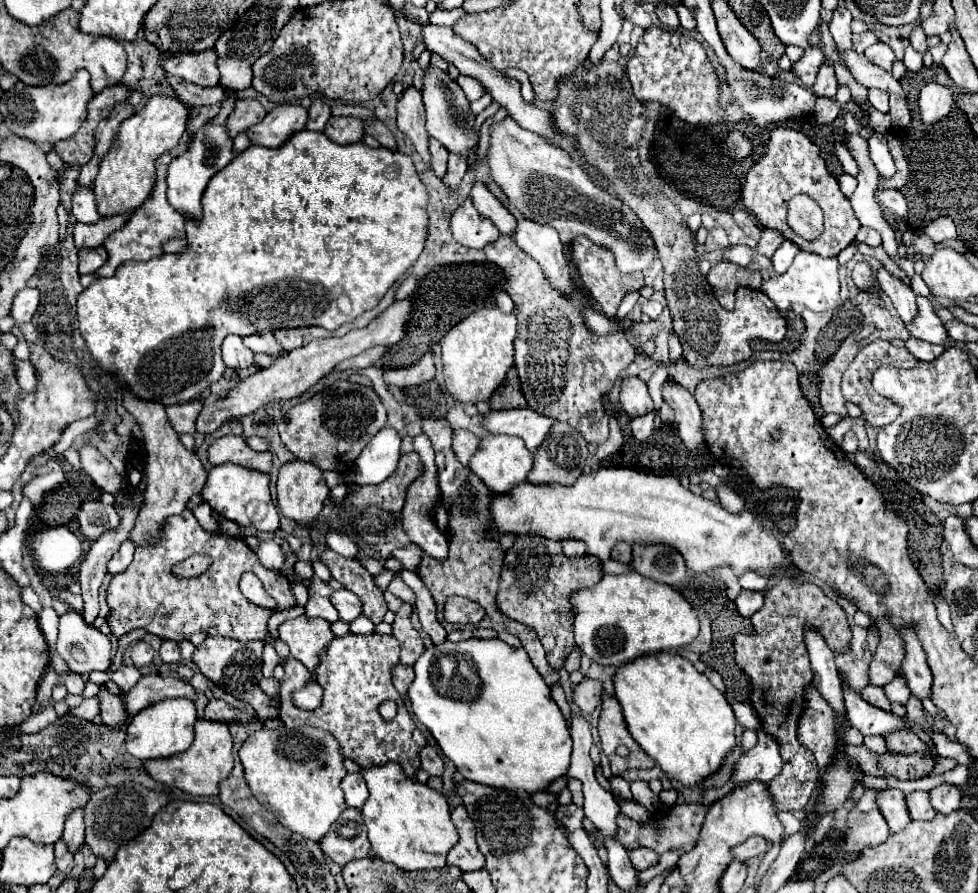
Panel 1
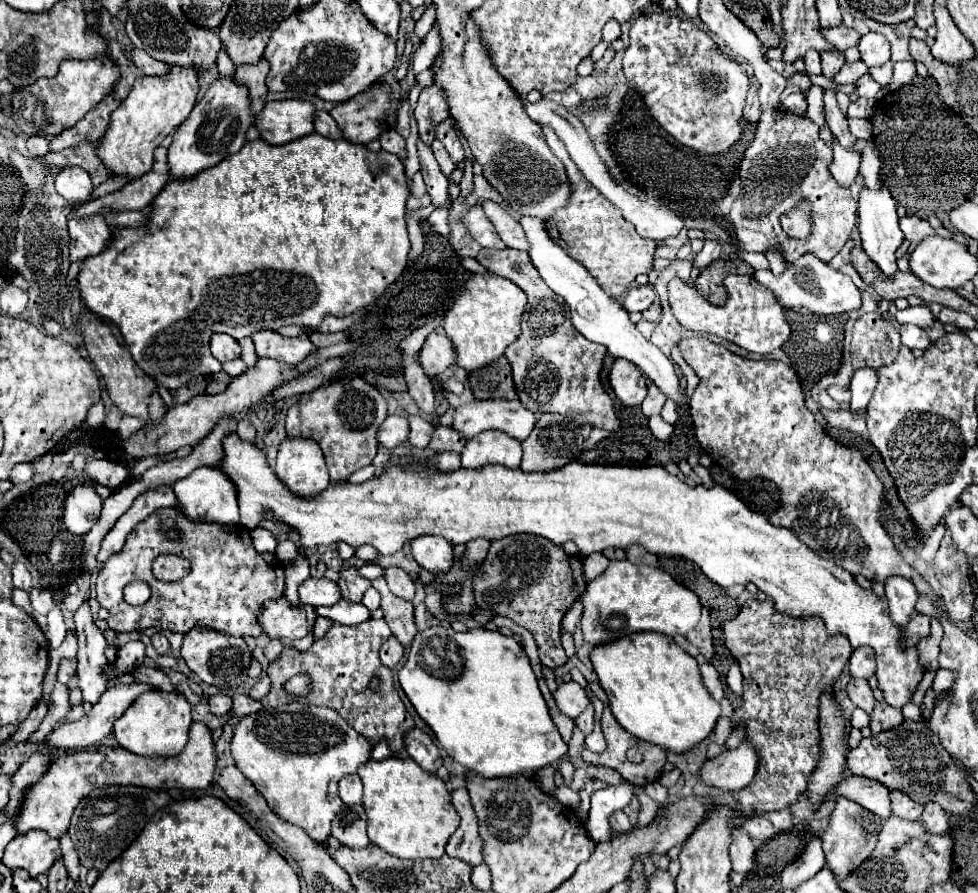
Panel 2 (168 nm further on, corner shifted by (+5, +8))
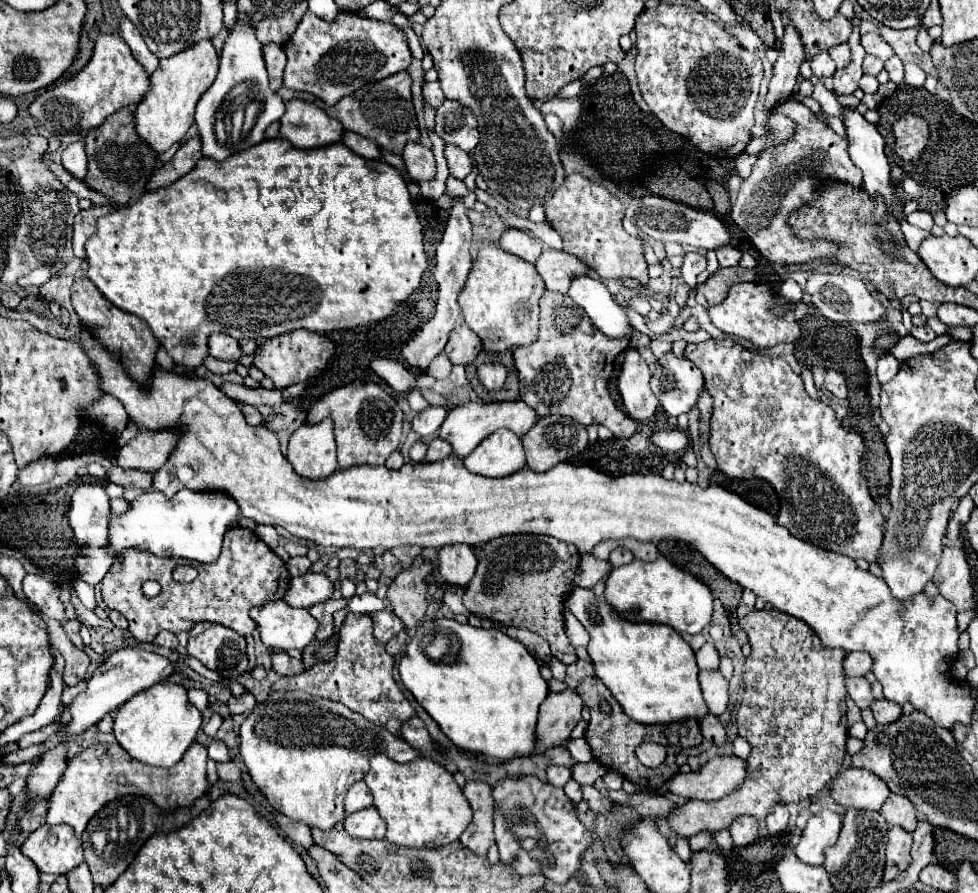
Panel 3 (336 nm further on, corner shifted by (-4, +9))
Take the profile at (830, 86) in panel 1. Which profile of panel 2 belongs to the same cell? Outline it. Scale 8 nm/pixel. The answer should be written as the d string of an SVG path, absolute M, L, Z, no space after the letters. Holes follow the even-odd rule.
M821 52L821 64L823 64L823 76L833 80L835 74L845 64L845 56L843 56L843 52Z

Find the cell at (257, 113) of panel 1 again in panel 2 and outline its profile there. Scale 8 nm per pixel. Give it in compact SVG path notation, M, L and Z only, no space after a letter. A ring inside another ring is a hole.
M259 60L253 66L239 66L233 80L241 82L247 92L249 92L249 102L251 102L251 114L257 114L265 106L267 98L267 88L265 88L265 78L269 72L269 64L265 60Z

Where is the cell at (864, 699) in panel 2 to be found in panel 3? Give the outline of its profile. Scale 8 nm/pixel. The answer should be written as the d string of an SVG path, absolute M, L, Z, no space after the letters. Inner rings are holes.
M850 677L846 679L846 689L848 689L848 695L850 699L860 707L860 709L866 709L872 705L874 697L870 693L870 683L864 679L864 677Z

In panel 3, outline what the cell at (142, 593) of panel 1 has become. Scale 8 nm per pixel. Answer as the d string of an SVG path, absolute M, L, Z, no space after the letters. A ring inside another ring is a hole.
M236 527L226 533L222 555L210 565L200 565L188 559L162 559L148 551L126 551L122 563L112 565L102 579L102 601L108 609L122 613L130 623L128 631L144 643L152 643L160 631L190 631L200 621L220 623L240 635L248 635L256 629L248 611L268 601L282 599L288 591L288 583L290 575L284 561L250 529ZM178 565L196 567L198 577L192 583L176 583L172 579L172 571ZM148 579L160 583L160 595L142 595L142 583Z

